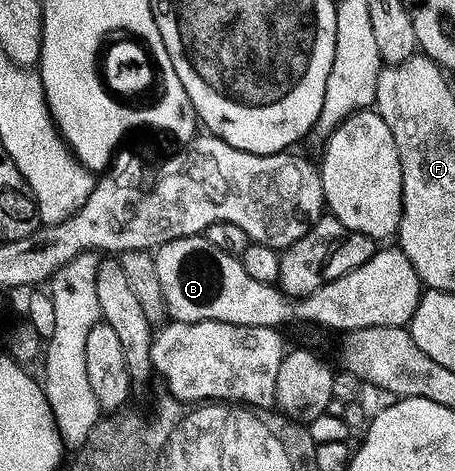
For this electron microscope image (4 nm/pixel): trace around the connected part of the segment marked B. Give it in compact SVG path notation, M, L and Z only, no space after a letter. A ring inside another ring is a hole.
M203 237L178 238L157 248L154 253L158 283L162 283L162 295L166 299L168 316L173 321L221 321L235 325L271 325L281 327L291 319L292 313L300 321L317 321L328 329L361 329L362 327L401 327L411 322L414 311L420 302L422 282L418 271L399 247L392 249L377 248L376 254L362 267L350 271L333 281L325 280L324 286L305 297L293 298L285 295L276 285L258 283L258 279L250 279L246 275L246 267L242 267L239 257L230 255L226 251L218 251L214 243Z

